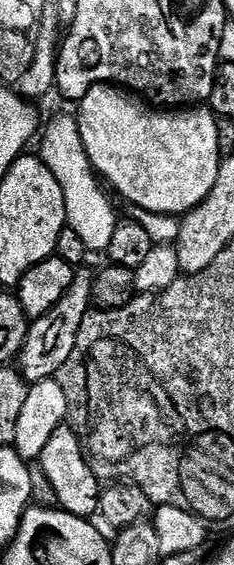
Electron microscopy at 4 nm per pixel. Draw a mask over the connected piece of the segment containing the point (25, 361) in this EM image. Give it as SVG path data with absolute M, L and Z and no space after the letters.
M84 270L75 271L72 286L68 286L68 294L64 294L64 298L60 298L60 302L56 302L56 306L48 310L48 314L44 314L27 327L26 341L16 357L17 371L22 373L22 379L27 385L31 386L42 380L57 377L64 362L72 358L81 323L92 310L95 273L82 271Z

